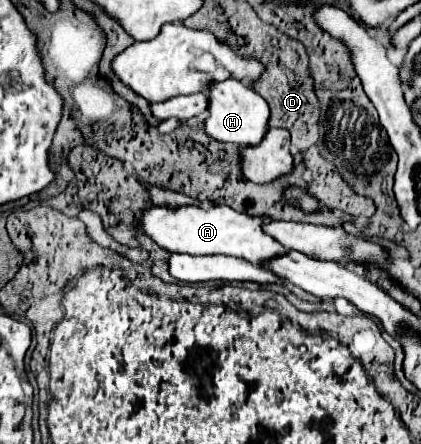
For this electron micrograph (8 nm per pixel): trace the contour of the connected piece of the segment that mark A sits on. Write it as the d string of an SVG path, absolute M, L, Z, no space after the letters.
M227 205L219 207L181 207L181 209L167 209L167 207L151 207L141 213L139 227L161 247L171 253L189 253L189 255L231 255L251 261L253 265L267 263L275 257L287 255L287 249L273 239L269 233L263 231L271 217L267 215L247 215L239 213Z

